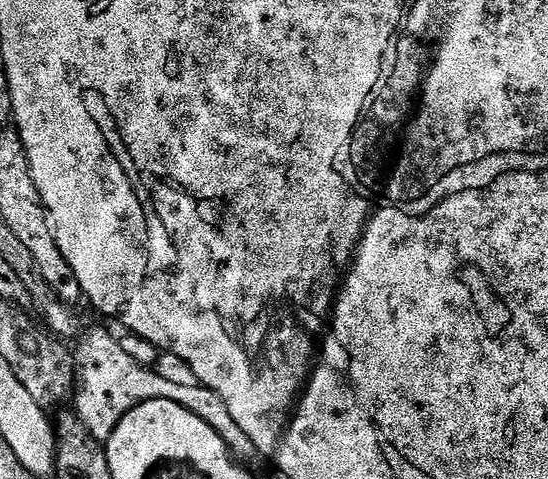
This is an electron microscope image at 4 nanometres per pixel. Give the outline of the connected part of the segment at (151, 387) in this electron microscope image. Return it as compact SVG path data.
M83 346L78 351L74 351L74 393L75 412L81 419L84 427L91 433L91 436L100 443L105 443L112 436L119 420L123 418L133 407L147 400L163 399L171 400L179 404L180 407L187 408L193 415L211 428L220 433L221 438L229 446L230 451L242 463L258 461L259 455L255 448L254 441L243 432L231 417L231 412L227 409L227 404L218 393L211 392L205 386L198 383L194 387L182 387L179 384L168 382L163 378L160 371L141 366L118 349L111 352L107 348L95 348L93 346Z

